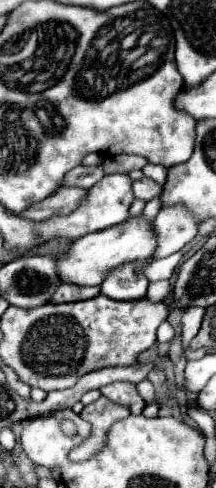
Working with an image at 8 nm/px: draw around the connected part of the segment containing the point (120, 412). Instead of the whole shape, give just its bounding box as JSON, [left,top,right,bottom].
[81,397,129,457]

